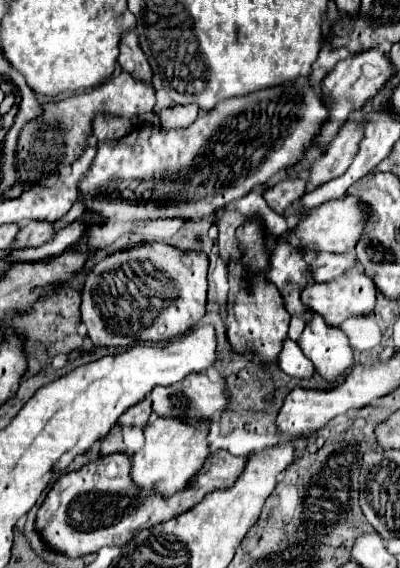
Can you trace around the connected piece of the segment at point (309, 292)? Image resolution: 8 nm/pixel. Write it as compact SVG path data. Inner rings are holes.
M359 269L359 271L349 271L343 277L337 277L327 283L313 283L307 285L301 293L301 301L315 313L323 315L329 325L339 327L345 319L349 317L359 317L359 315L369 315L375 307L375 295L377 287L375 283Z

